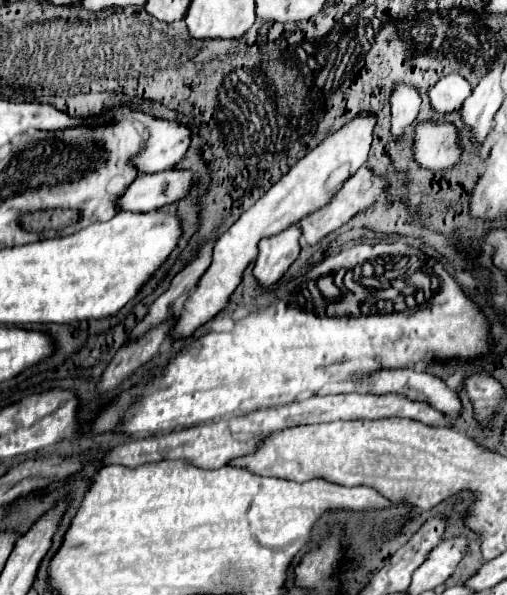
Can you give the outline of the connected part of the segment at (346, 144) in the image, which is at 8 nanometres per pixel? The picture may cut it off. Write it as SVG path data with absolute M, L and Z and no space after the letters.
M357 113L341 129L325 137L323 143L319 143L301 161L297 161L287 175L283 175L251 209L247 209L237 219L237 223L233 223L219 237L219 243L215 245L213 251L211 267L201 277L197 289L191 291L191 295L185 299L183 307L179 309L175 337L189 337L199 325L207 323L227 305L231 293L241 281L245 267L249 265L249 261L257 257L259 239L277 235L279 231L287 229L291 223L299 223L303 215L309 215L311 211L329 203L331 195L335 195L335 191L339 191L339 187L367 161L375 123L377 119L373 113Z

